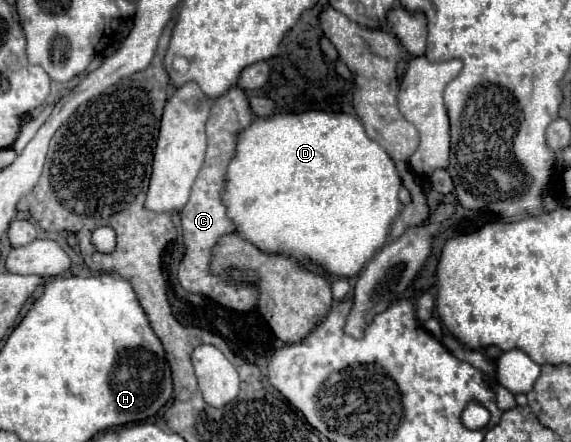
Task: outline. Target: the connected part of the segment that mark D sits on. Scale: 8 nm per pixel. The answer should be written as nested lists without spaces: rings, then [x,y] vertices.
[[[307,111],[307,113],[297,113],[297,115],[281,113],[281,115],[271,117],[269,121],[267,119],[253,121],[239,135],[237,155],[235,155],[233,163],[229,163],[229,171],[227,171],[227,179],[225,179],[225,205],[227,205],[229,217],[237,223],[237,233],[243,239],[257,243],[257,247],[265,247],[265,251],[289,251],[289,255],[293,255],[301,261],[303,259],[317,261],[333,275],[353,277],[361,271],[365,261],[369,261],[375,255],[377,247],[379,249],[383,247],[387,233],[389,233],[389,225],[399,211],[399,197],[397,197],[399,187],[401,187],[401,179],[395,169],[395,163],[389,159],[389,155],[385,153],[385,149],[379,143],[371,141],[365,135],[365,129],[357,117],[351,117],[345,113],[323,113],[323,111]]]

